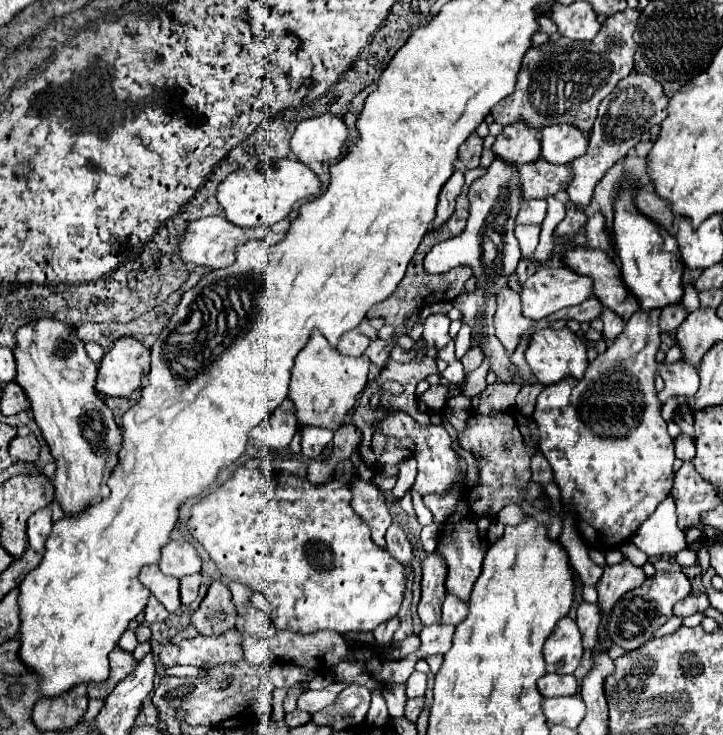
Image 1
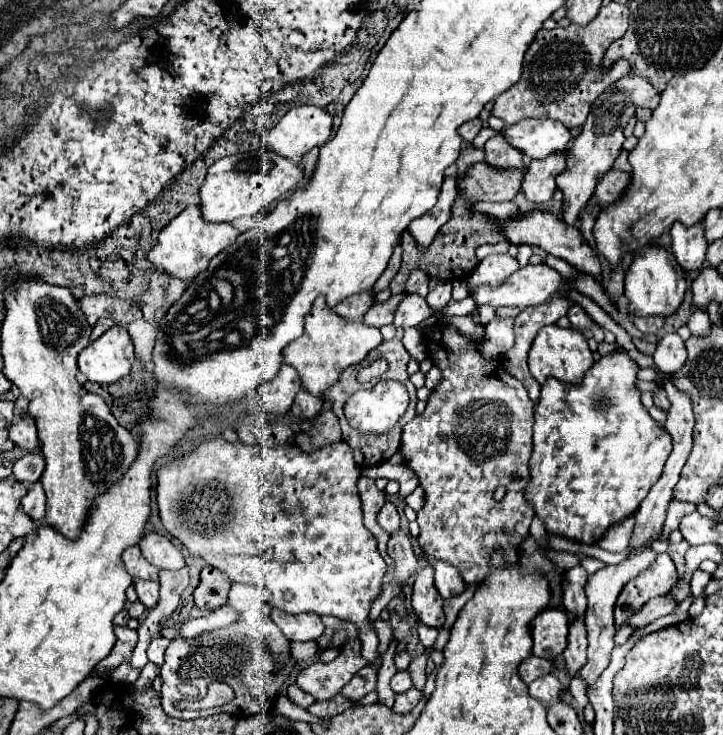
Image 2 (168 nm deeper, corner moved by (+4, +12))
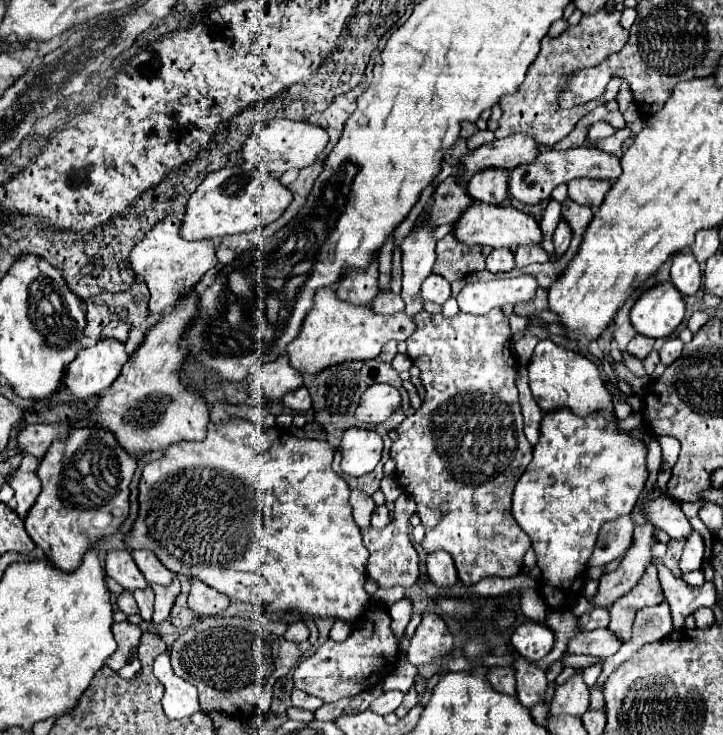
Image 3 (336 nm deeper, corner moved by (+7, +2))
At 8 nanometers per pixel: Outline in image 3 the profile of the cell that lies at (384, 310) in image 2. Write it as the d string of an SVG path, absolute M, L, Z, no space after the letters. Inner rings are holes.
M379 292L379 298L375 298L375 302L371 304L371 310L375 314L381 314L381 316L389 316L389 314L397 314L397 312L403 312L405 306L403 306L403 300L401 296L393 294L393 292Z

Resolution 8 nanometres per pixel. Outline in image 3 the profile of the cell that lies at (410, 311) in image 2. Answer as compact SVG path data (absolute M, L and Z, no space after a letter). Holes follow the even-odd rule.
M319 288L315 292L315 306L303 320L297 342L291 342L291 346L287 346L289 364L301 374L317 376L329 366L377 358L385 342L407 340L415 328L417 326L413 316L407 316L405 312L393 316L377 316L369 306L351 306L347 302L341 302L335 298L333 288Z

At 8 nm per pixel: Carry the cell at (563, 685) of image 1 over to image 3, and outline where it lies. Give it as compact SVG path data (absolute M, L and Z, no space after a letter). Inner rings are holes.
M493 666L487 674L489 682L495 686L495 690L505 692L515 696L517 694L517 680L515 680L515 670L513 668L503 668L503 666Z

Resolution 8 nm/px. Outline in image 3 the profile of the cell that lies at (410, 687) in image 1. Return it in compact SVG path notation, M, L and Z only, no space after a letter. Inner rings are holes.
M391 690L391 692L385 692L381 698L377 698L369 708L383 716L383 714L395 712L397 706L401 704L401 700L403 700L403 692L399 692L399 690Z

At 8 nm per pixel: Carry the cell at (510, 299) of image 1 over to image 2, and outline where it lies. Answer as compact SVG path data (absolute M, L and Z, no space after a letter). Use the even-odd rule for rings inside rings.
M490 254L468 276L468 284L470 286L478 286L478 284L498 286L518 268L520 268L518 260L512 258L510 254Z

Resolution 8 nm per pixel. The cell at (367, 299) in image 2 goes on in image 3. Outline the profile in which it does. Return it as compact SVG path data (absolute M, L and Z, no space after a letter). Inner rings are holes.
M377 264L371 266L371 270L363 270L363 274L347 274L347 278L343 278L343 284L335 288L337 298L355 306L369 306L379 294L377 276Z

